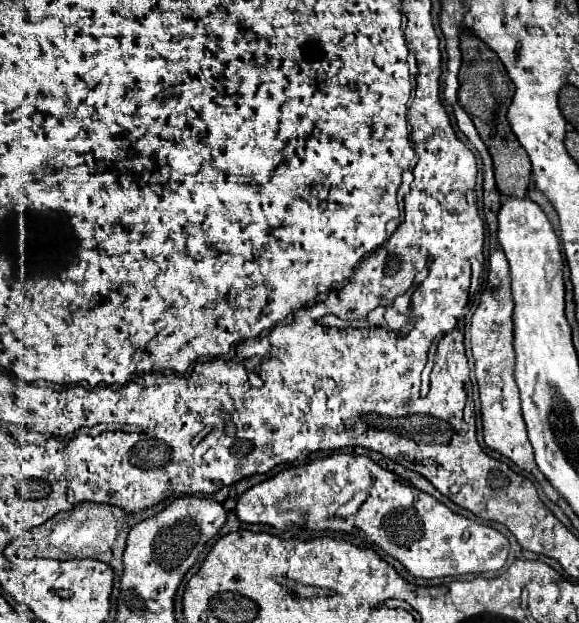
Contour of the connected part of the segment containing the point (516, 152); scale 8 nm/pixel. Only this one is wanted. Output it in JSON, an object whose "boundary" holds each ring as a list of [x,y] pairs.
{"boundary":[[[463,28],[461,30],[461,70],[459,70],[459,104],[465,108],[465,112],[471,116],[481,140],[485,142],[491,158],[493,158],[493,170],[497,188],[503,196],[515,196],[523,198],[527,194],[529,186],[529,174],[531,174],[531,162],[525,152],[525,148],[519,144],[515,134],[511,132],[511,126],[507,122],[507,108],[513,98],[515,86],[509,82],[509,76],[505,68],[501,66],[501,60],[493,54],[493,50],[481,42],[473,30]]]}

